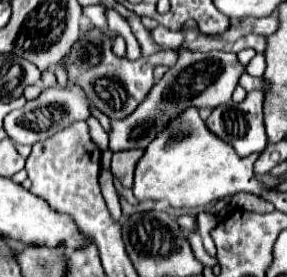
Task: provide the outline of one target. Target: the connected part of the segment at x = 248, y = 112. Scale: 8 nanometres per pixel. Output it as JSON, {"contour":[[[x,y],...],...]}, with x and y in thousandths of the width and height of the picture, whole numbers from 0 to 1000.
{"contour":[[[871,332],[836,375],[794,368],[746,390],[718,433],[725,469],[767,505],[815,527],[829,563],[871,563],[927,534],[920,419],[913,419],[913,332]]]}

